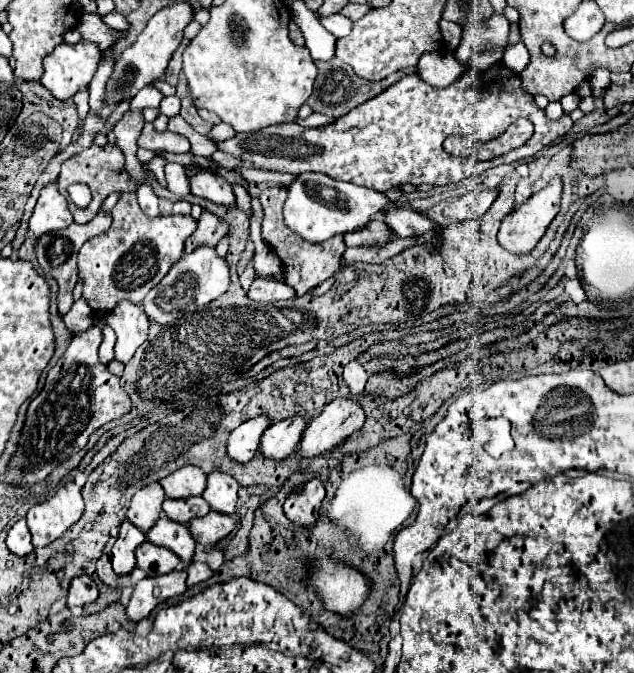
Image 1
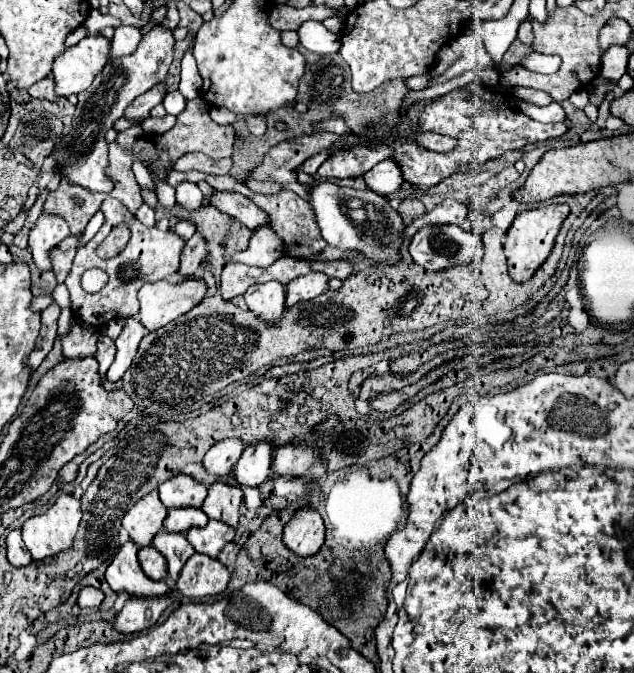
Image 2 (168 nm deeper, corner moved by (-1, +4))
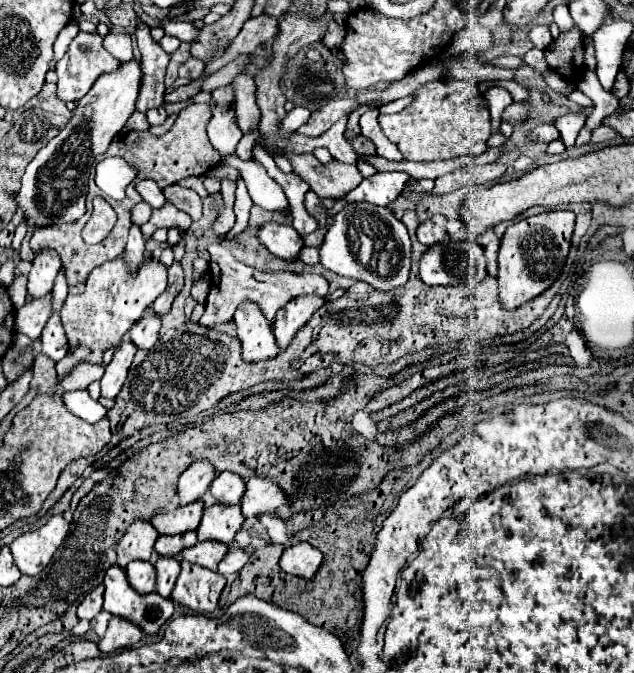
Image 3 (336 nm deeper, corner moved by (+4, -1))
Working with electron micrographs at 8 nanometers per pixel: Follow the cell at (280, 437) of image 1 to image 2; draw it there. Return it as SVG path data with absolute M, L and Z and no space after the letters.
M271 443L249 445L241 453L237 467L233 467L233 471L231 471L235 483L239 487L259 487L263 481L267 481L273 453L275 453L275 449Z

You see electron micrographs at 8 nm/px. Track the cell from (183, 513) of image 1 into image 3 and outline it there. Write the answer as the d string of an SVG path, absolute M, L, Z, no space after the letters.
M184 532L184 534L174 534L174 536L160 536L156 540L156 546L154 550L162 556L178 556L180 554L180 548L186 548L186 546L192 546L196 544L198 538L196 538L196 532Z

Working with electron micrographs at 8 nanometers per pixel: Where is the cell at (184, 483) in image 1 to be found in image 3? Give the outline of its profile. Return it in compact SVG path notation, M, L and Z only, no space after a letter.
M194 500L186 506L178 506L176 510L170 512L154 512L150 522L160 534L180 534L188 530L196 530L200 524L204 502Z

